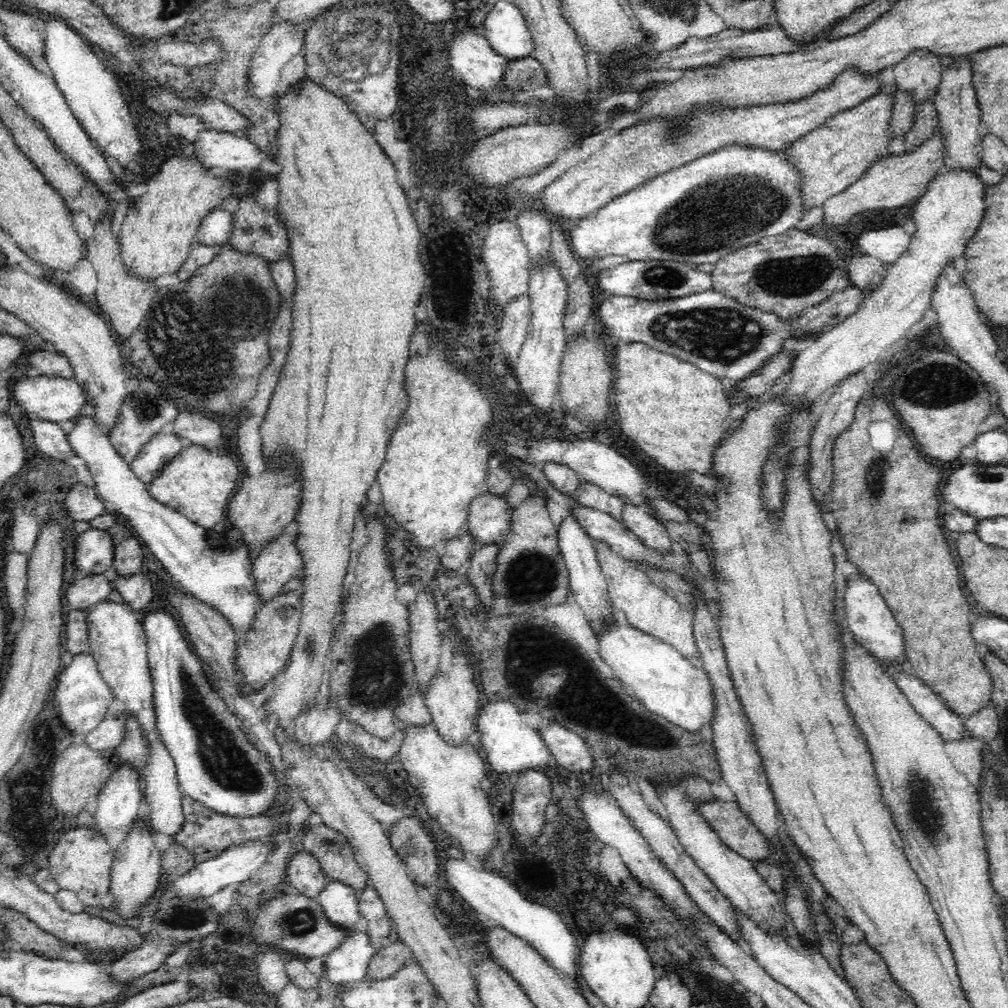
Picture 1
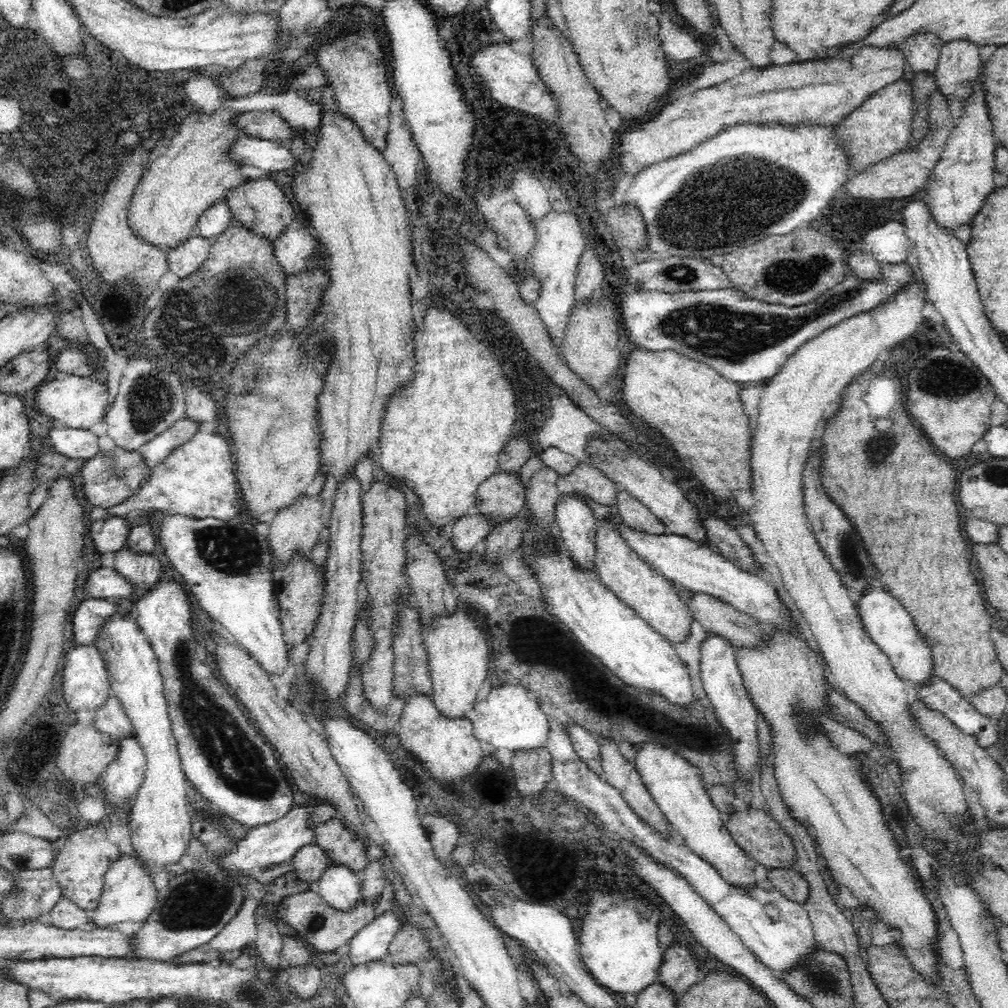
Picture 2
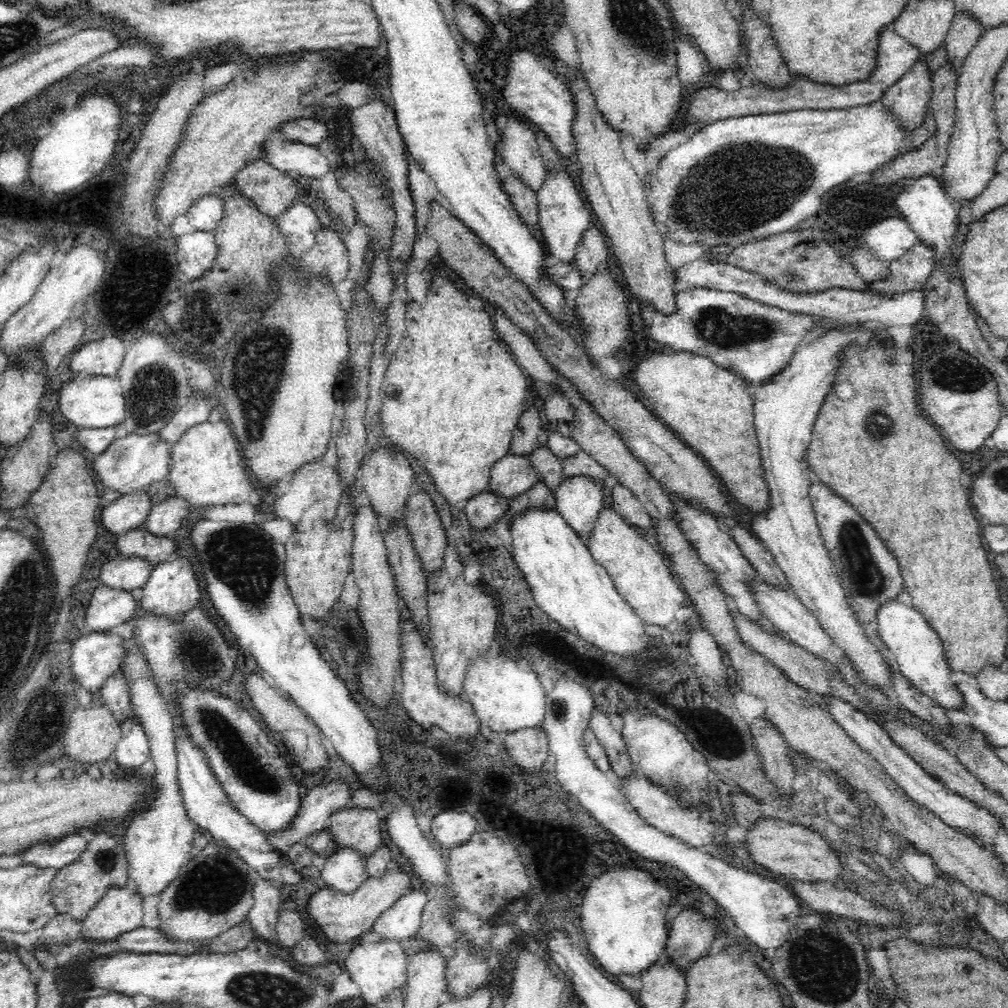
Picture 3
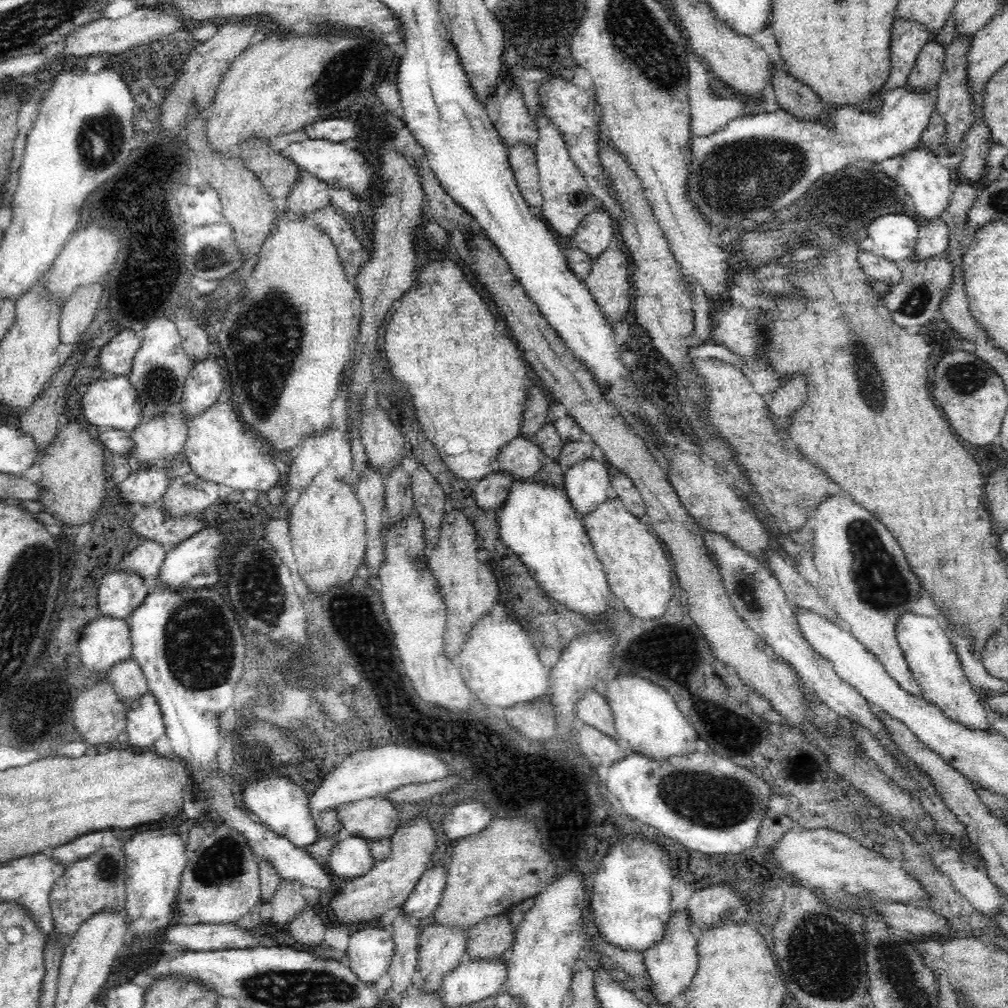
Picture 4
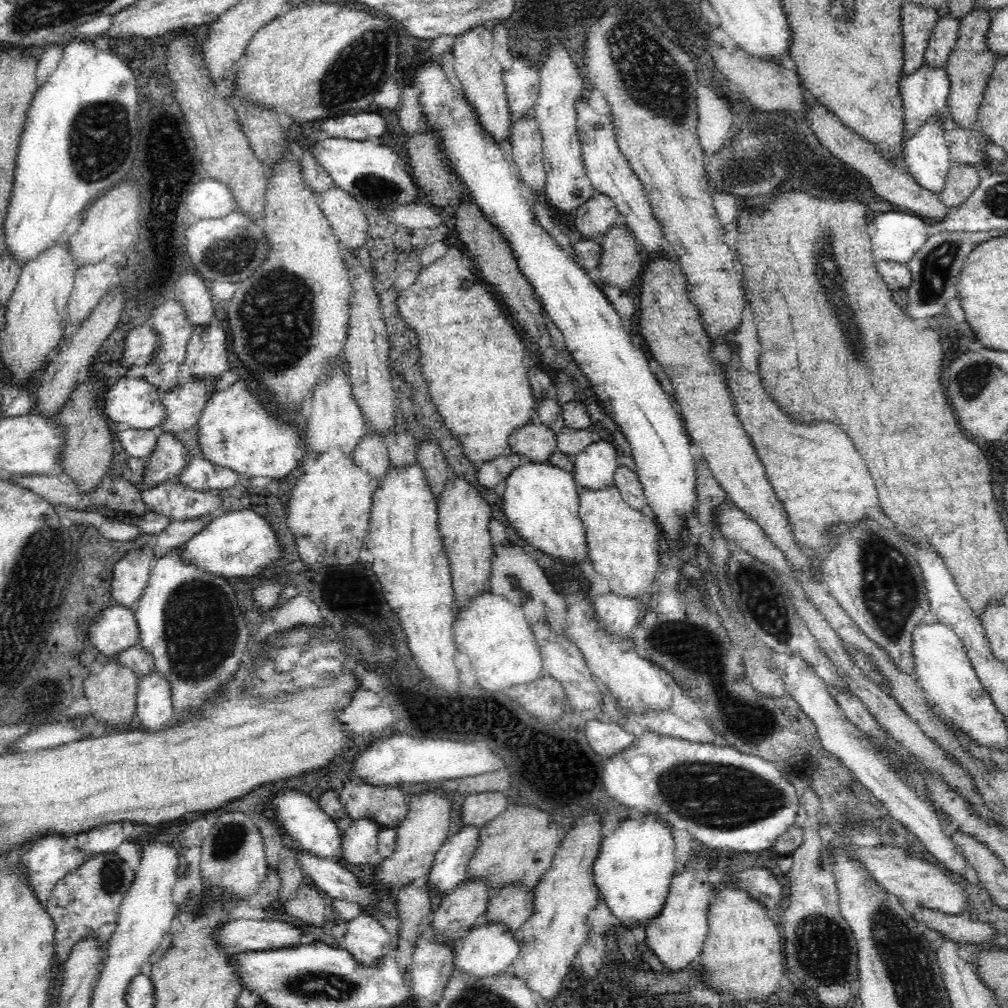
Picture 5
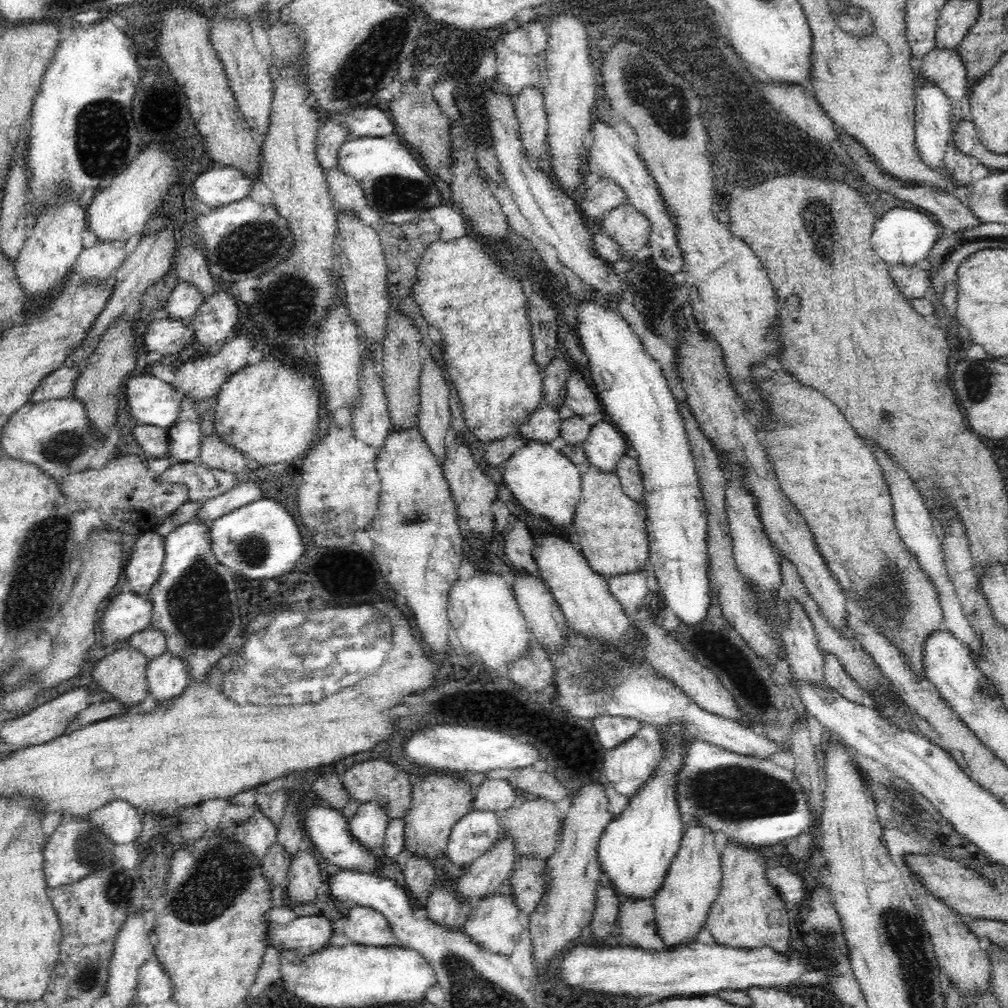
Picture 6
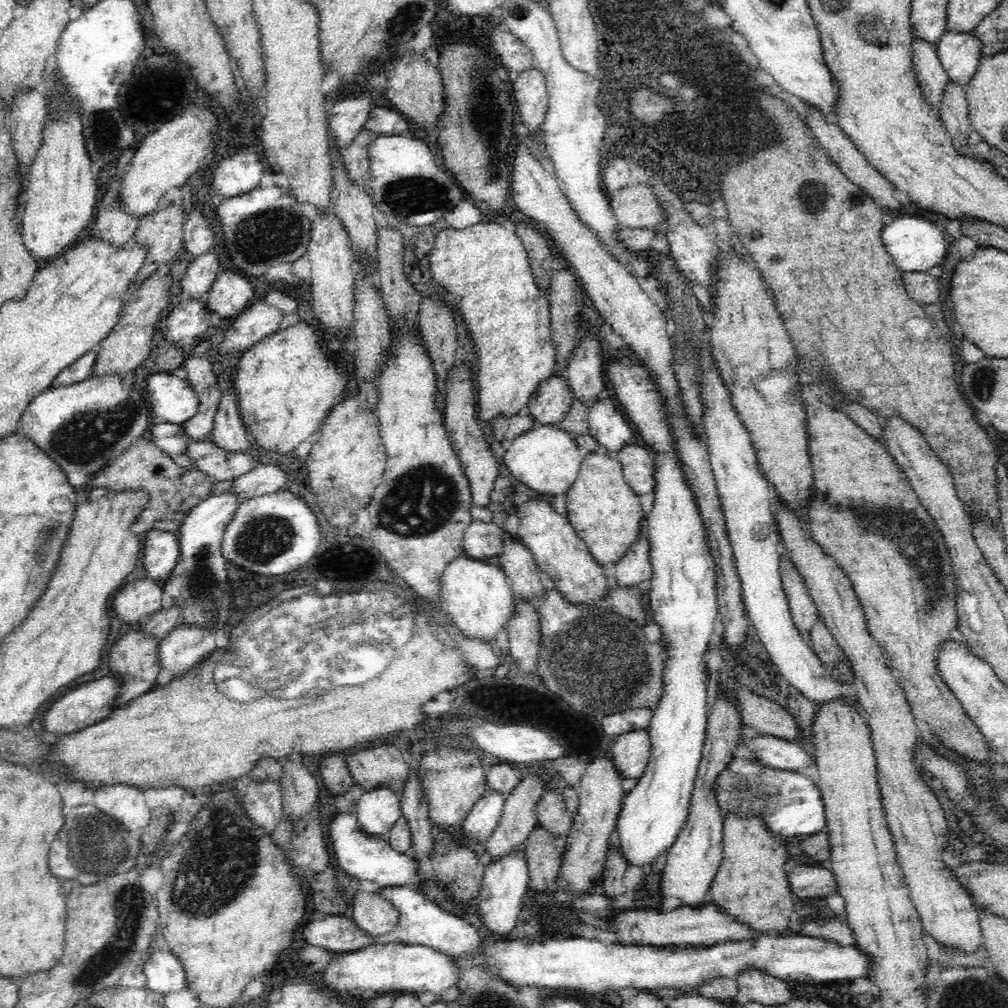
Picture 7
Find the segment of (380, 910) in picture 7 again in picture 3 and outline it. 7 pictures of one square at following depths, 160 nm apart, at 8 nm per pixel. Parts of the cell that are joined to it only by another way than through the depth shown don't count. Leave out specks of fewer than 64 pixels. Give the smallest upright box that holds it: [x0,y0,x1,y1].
[343,940,408,1005]

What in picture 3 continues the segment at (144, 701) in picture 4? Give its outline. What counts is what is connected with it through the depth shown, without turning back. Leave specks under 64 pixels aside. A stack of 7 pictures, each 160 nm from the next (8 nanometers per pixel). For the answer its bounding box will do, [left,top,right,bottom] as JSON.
[114,716,150,769]

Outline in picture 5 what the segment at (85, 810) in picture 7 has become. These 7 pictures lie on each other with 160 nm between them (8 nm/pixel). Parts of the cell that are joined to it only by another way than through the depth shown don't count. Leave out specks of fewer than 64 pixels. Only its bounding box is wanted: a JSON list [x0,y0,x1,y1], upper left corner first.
[24,833,91,907]

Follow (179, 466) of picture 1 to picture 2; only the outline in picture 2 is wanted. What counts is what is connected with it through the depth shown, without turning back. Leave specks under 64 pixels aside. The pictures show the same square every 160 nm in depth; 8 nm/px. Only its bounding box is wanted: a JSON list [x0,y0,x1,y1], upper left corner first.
[108,431,242,520]

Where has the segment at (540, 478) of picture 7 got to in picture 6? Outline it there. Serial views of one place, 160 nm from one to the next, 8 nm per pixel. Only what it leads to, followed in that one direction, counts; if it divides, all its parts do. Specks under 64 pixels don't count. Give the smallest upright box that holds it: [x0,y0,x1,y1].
[504,440,581,532]

